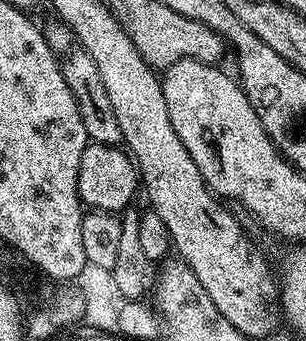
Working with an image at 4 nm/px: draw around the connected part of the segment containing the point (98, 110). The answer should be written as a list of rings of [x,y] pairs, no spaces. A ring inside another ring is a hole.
[[[55,23],[50,26],[47,25],[43,34],[59,61],[61,75],[64,76],[64,80],[67,81],[73,95],[77,98],[77,106],[80,108],[87,139],[96,143],[108,144],[109,146],[119,145],[122,142],[120,124],[118,124],[112,104],[109,103],[108,92],[104,89],[104,82],[100,77],[100,72],[97,71],[96,64],[88,56],[87,50],[79,44],[75,33],[65,23]]]

